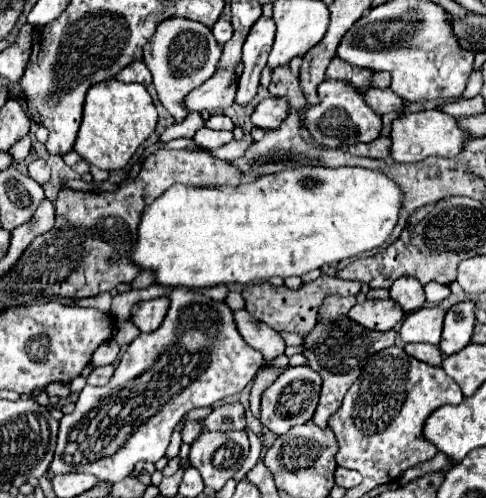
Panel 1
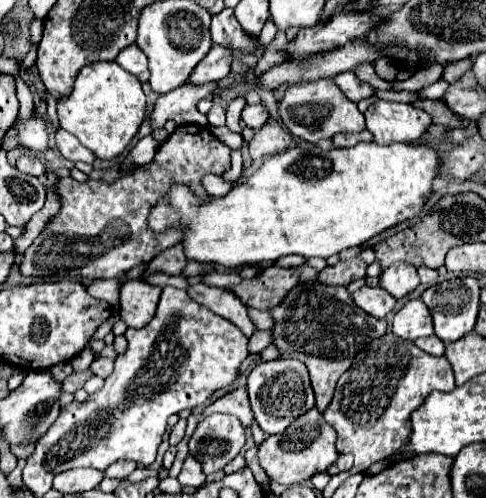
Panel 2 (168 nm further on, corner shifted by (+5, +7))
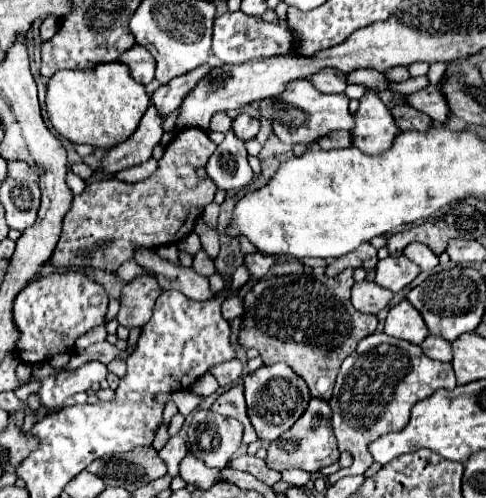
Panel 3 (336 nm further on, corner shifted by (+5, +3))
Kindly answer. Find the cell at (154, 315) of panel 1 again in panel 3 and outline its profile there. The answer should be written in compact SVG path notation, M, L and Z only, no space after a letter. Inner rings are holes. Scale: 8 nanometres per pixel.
M137 277L131 283L127 283L121 291L121 311L117 315L119 325L131 329L131 327L143 327L153 313L153 305L157 297L163 293L159 283L153 277Z

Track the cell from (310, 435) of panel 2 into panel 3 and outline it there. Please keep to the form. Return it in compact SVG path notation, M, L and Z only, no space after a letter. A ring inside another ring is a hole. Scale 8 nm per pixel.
M311 399L307 413L303 413L303 417L299 417L299 421L295 421L295 425L287 433L283 433L283 437L279 437L279 441L269 443L267 459L265 459L265 463L275 471L301 469L307 473L315 473L337 461L339 461L339 451L331 429L331 407L329 403L319 399Z

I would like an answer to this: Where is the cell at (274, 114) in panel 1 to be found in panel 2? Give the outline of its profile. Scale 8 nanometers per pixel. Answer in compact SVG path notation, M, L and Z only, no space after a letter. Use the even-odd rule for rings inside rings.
M245 105L243 113L241 113L241 123L251 127L251 129L259 129L265 125L267 121L267 111L263 105Z

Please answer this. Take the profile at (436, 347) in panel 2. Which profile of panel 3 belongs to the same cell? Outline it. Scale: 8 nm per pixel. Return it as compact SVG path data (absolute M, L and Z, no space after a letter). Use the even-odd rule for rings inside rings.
M429 335L423 343L421 349L427 357L435 359L435 361L451 361L451 343L445 341L443 337L433 337Z

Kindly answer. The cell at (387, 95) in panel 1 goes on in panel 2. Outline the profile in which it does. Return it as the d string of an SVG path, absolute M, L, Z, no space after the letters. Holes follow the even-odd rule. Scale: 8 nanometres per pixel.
M345 71L337 77L333 77L333 81L345 93L345 97L355 103L373 95L373 87L369 87L365 81L361 81L353 71Z

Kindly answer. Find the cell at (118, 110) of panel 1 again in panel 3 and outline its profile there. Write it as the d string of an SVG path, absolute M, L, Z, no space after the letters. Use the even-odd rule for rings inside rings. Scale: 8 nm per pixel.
M119 61L95 65L91 69L59 71L47 85L47 113L53 127L71 143L93 145L95 149L111 149L135 133L151 97L127 73Z

